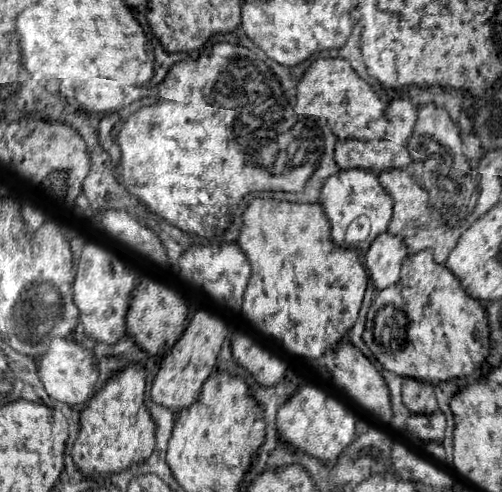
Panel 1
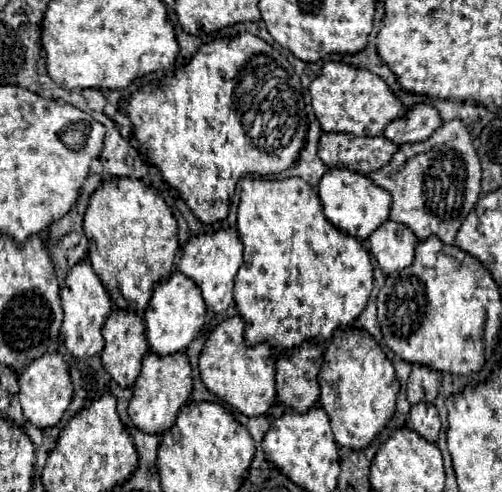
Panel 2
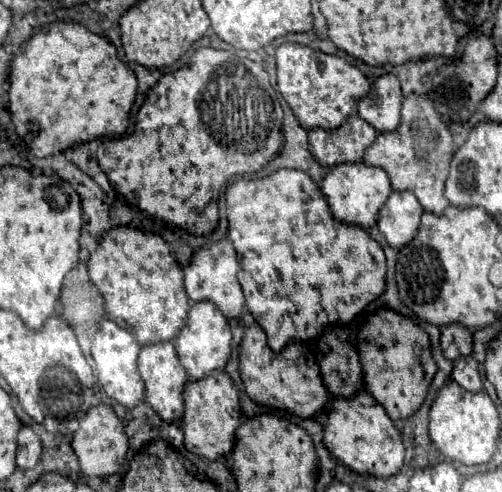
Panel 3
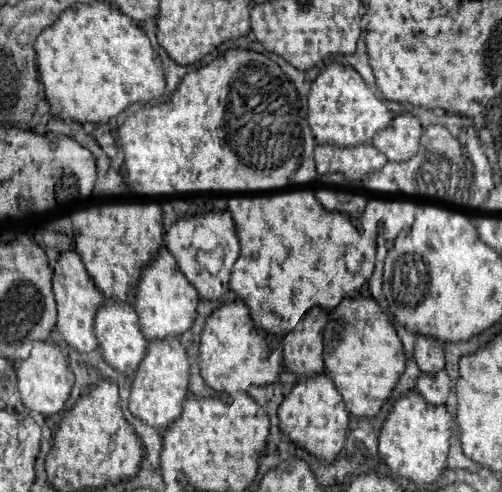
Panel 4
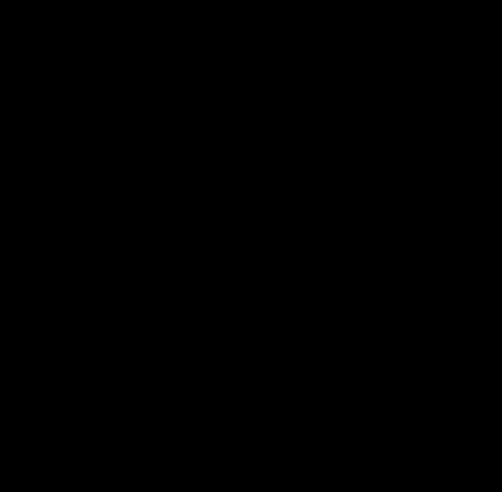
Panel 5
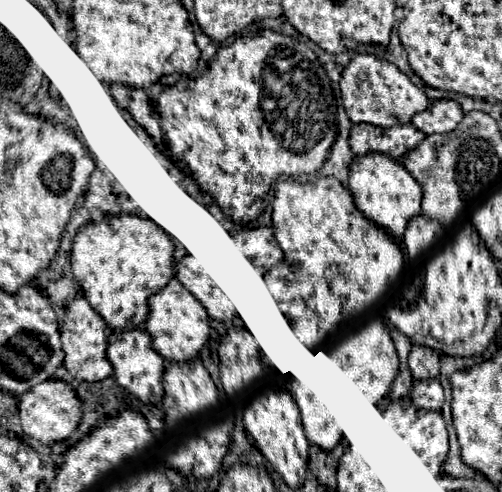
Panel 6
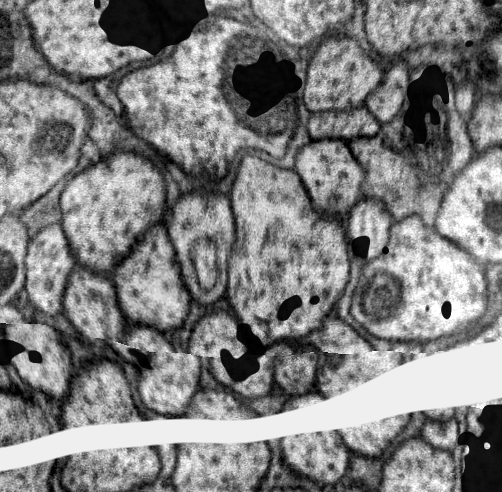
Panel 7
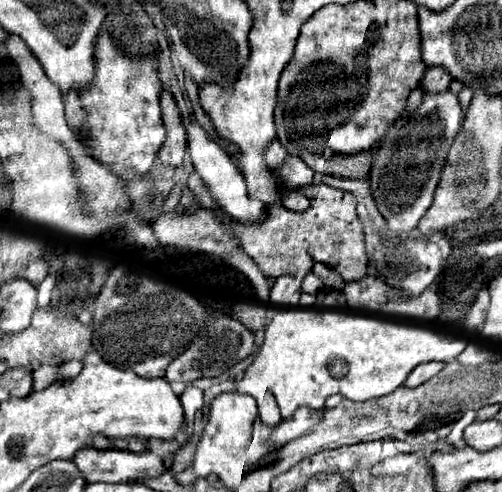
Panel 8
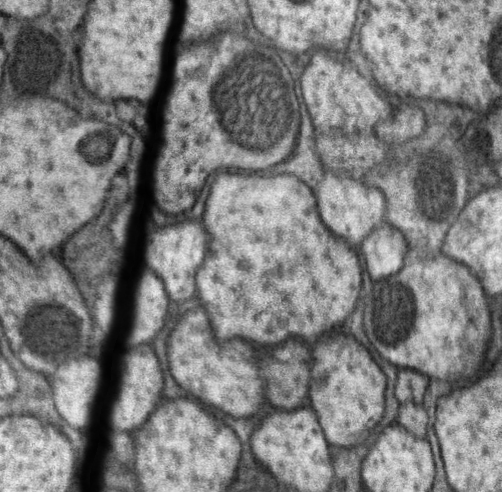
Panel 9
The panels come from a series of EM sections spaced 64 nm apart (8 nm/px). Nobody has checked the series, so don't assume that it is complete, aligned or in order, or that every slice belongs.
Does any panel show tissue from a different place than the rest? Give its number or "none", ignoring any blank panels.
8

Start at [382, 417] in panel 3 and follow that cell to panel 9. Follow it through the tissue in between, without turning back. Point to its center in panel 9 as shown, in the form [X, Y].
[291, 446]

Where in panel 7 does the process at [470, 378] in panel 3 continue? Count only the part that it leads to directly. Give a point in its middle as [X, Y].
[443, 435]

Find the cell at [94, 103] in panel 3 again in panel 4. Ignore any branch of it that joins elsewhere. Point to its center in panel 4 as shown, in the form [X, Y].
[95, 62]

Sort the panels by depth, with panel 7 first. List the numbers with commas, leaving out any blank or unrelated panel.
7, 1, 4, 6, 2, 9, 3

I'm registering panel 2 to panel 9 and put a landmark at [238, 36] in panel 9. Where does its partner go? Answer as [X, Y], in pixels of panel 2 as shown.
[253, 40]

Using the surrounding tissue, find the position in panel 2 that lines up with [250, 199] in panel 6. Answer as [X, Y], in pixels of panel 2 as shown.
[216, 195]

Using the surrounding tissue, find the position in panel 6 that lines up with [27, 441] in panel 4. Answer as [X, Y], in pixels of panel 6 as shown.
[29, 465]

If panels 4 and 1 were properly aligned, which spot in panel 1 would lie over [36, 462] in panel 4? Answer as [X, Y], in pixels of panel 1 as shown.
[65, 450]

